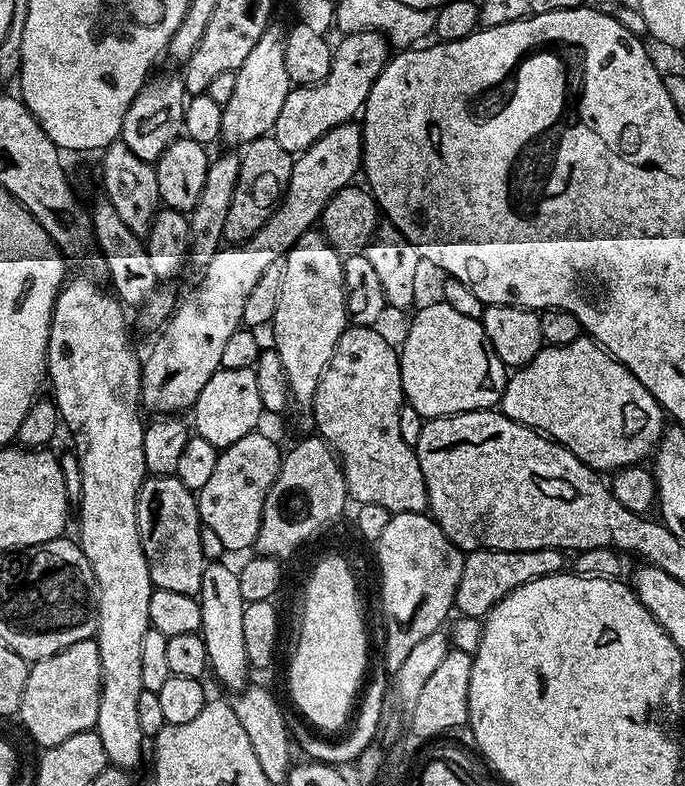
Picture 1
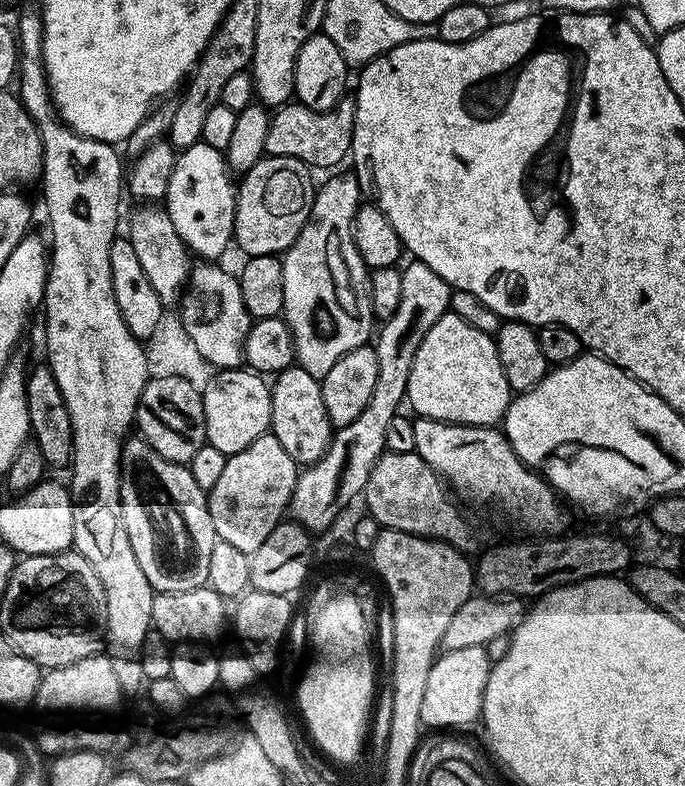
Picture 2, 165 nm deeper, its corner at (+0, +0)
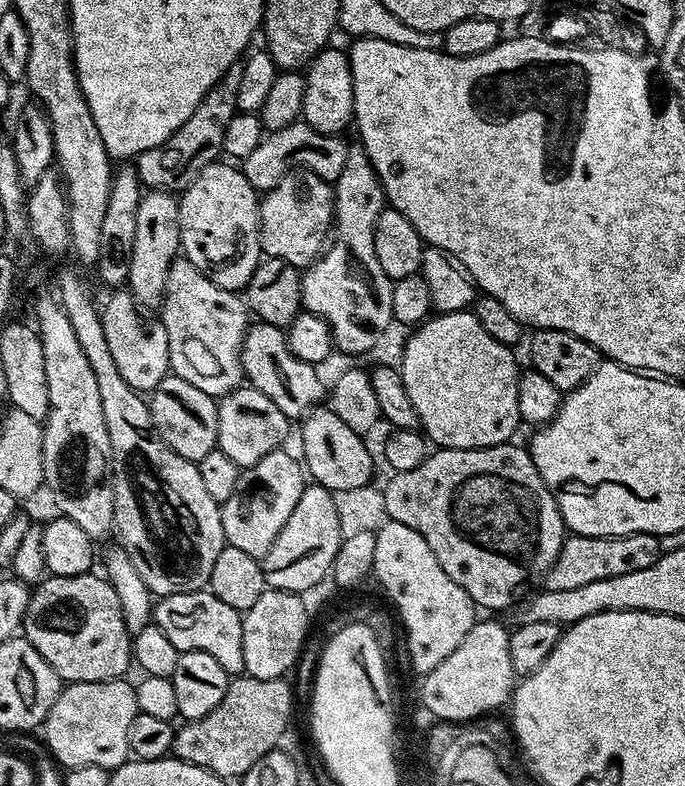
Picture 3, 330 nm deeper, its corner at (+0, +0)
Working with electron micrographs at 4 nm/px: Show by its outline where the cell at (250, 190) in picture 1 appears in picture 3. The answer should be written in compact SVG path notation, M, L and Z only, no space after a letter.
M297 168L278 181L268 192L263 193L260 200L260 250L265 257L282 258L282 262L290 262L295 268L304 270L308 265L316 263L329 239L334 222L334 188L329 181L307 168Z

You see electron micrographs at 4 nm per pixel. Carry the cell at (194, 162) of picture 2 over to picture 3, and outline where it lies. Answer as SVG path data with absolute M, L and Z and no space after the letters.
M217 162L203 168L179 197L180 246L183 255L196 269L227 292L236 292L247 289L262 259L260 200L243 171L228 164Z

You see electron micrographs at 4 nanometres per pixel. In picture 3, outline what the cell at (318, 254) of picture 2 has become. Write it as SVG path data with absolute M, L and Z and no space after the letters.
M334 216L334 231L330 243L323 249L316 263L308 265L300 282L300 299L307 311L318 314L330 326L332 342L344 352L368 352L384 336L392 318L392 285L388 275L378 266L374 254L374 226L376 220L344 220Z

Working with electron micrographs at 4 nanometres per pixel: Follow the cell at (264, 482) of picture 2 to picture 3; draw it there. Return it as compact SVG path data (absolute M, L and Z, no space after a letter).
M284 451L266 454L266 458L241 471L238 486L234 486L234 494L226 498L220 509L227 547L262 558L270 546L274 546L290 514L294 514L294 506L298 506L298 498L302 498L306 487L306 472L297 457L295 460L290 453Z

